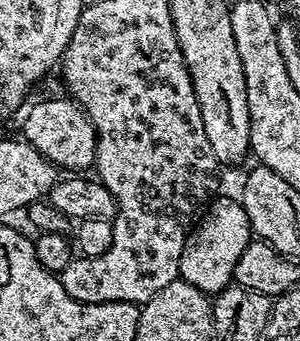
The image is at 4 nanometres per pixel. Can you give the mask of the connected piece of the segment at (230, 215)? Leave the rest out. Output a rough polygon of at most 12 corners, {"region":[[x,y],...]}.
{"region":[[219,197],[187,236],[179,278],[209,295],[231,284],[252,241],[241,202]]}

